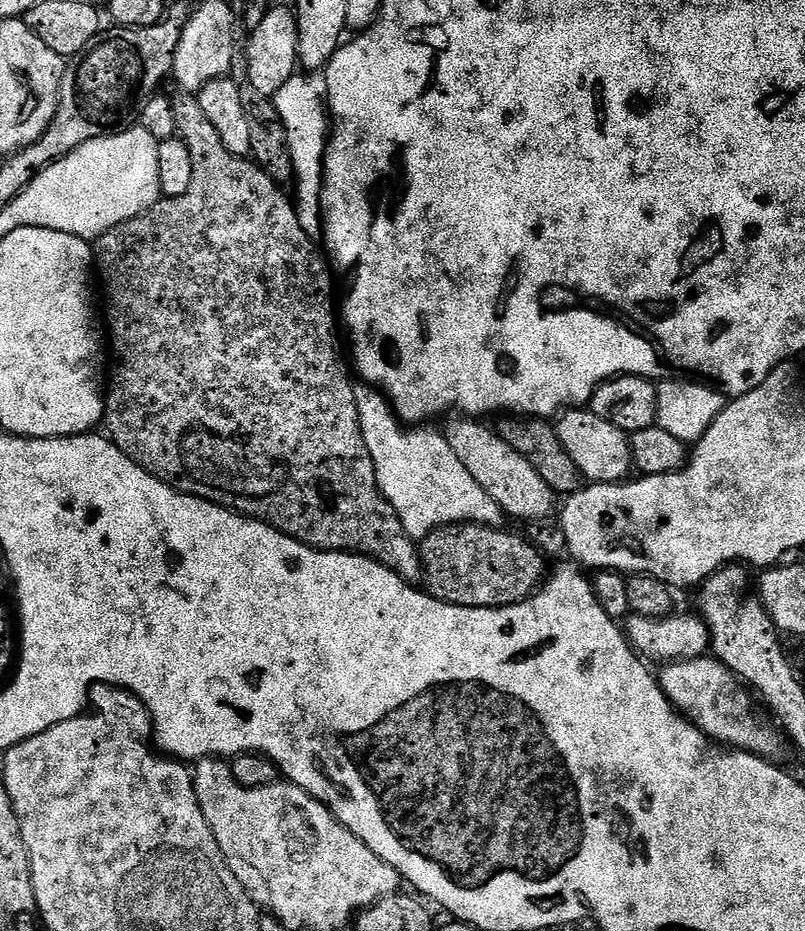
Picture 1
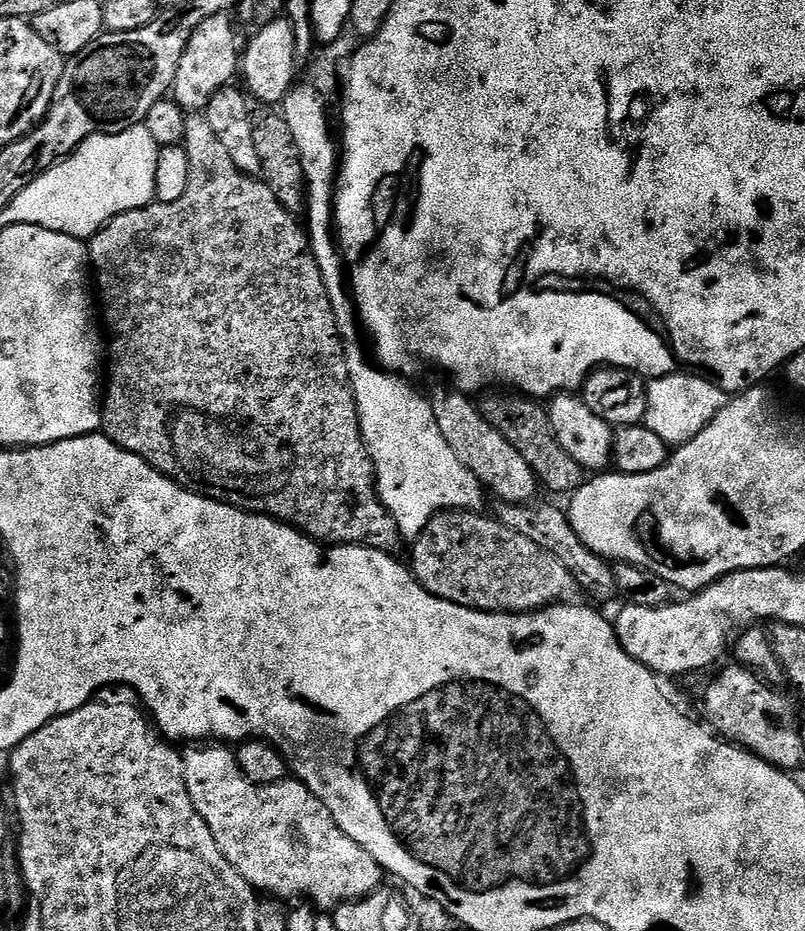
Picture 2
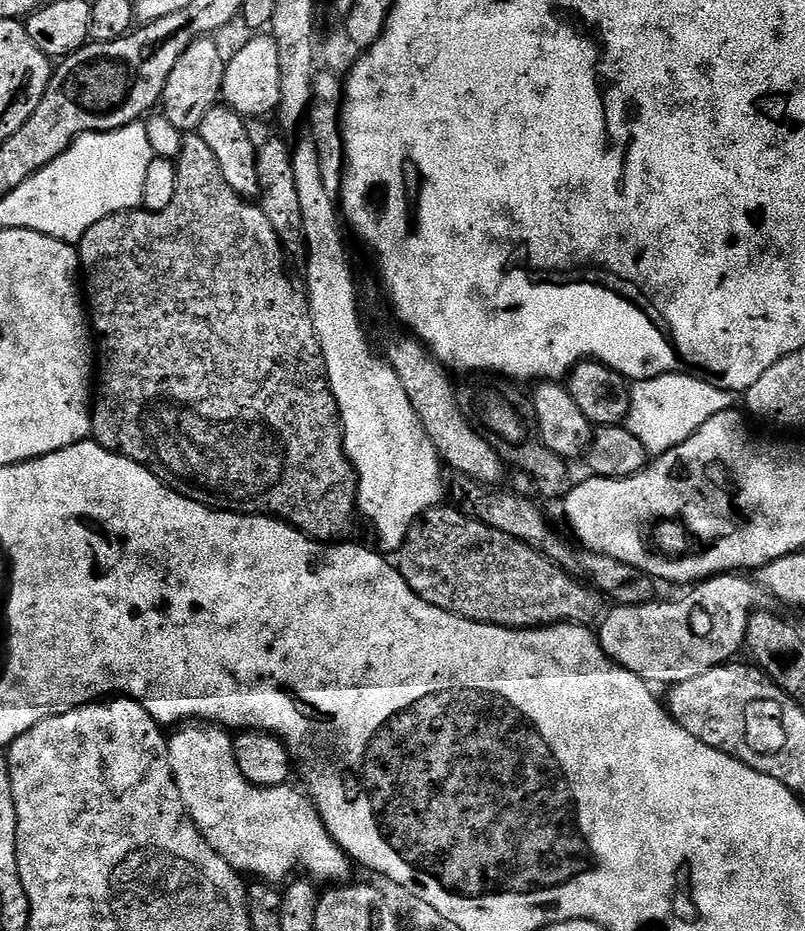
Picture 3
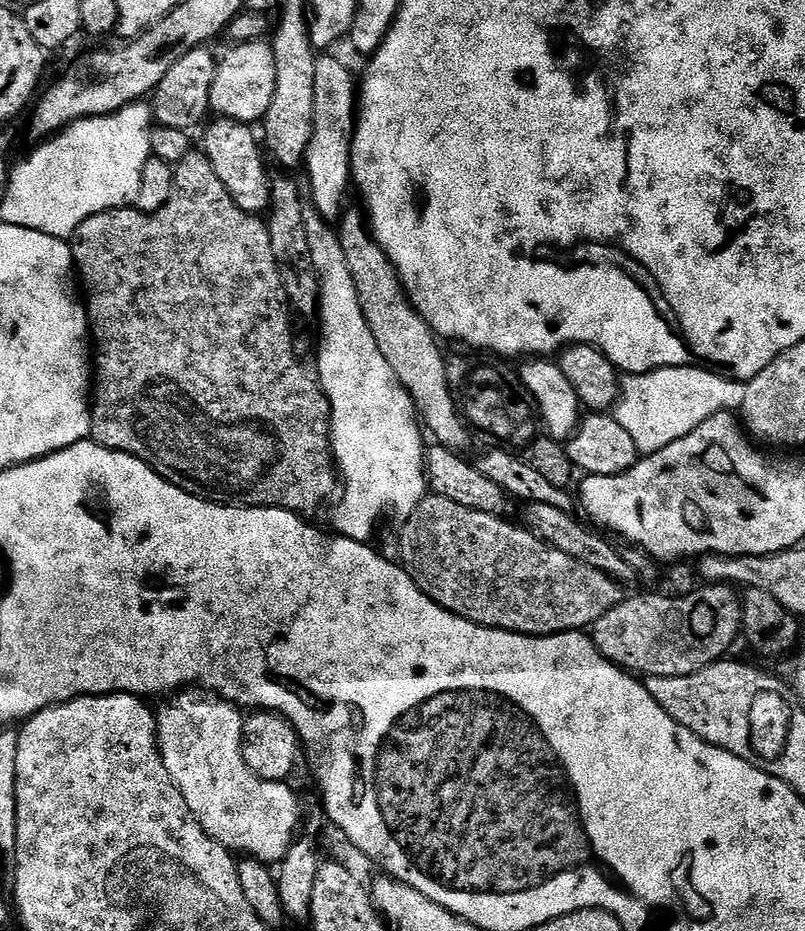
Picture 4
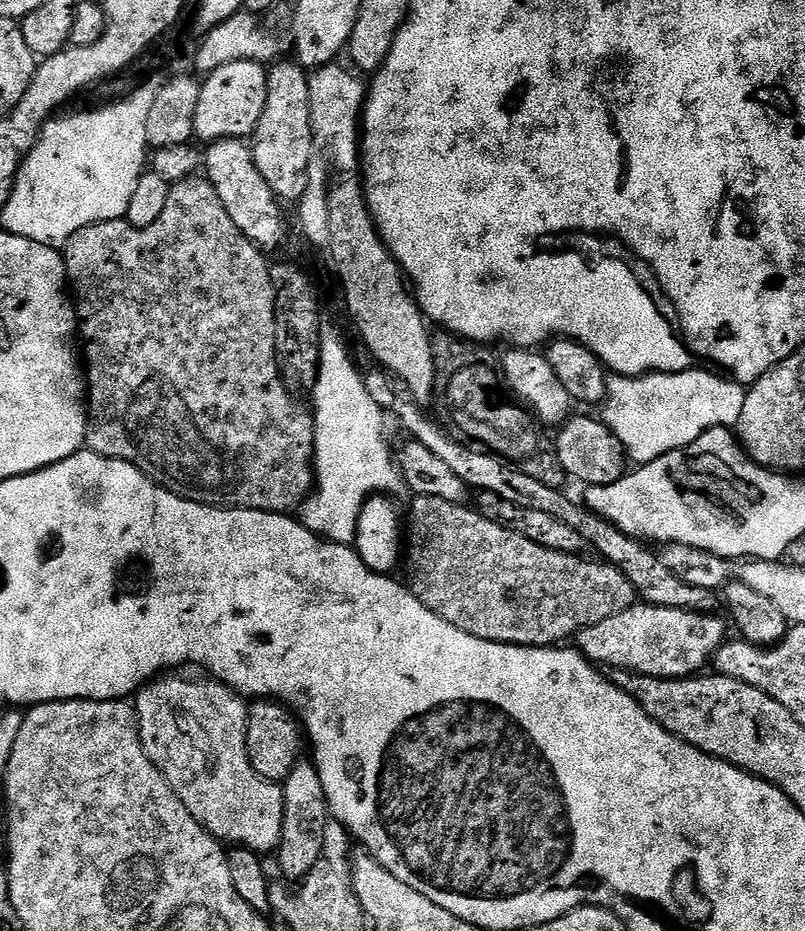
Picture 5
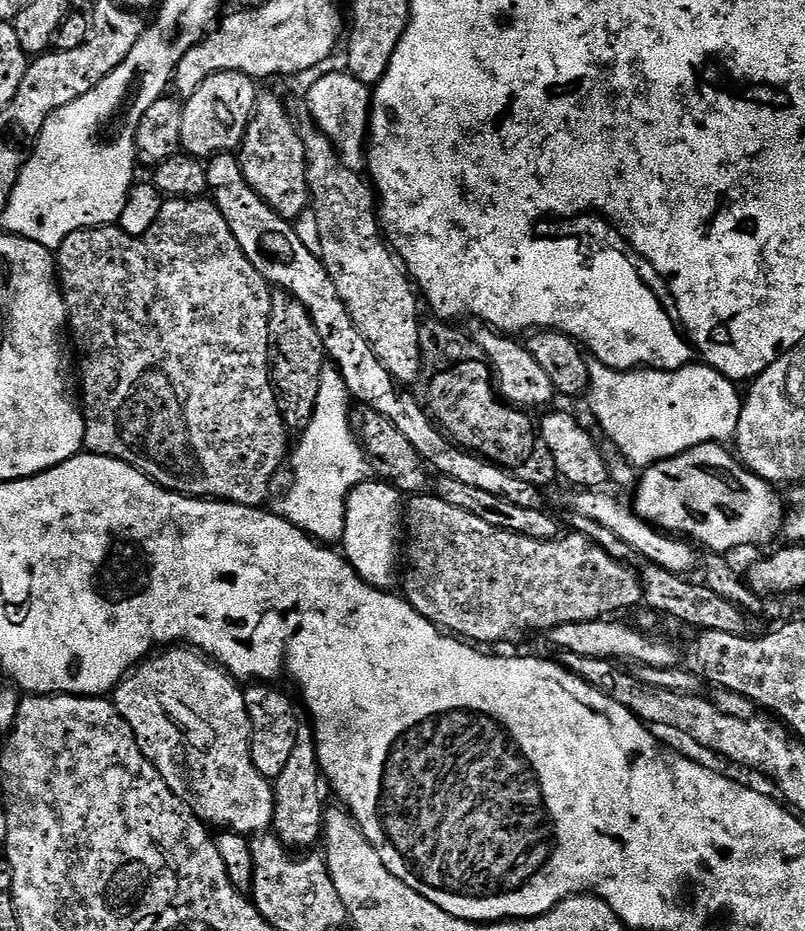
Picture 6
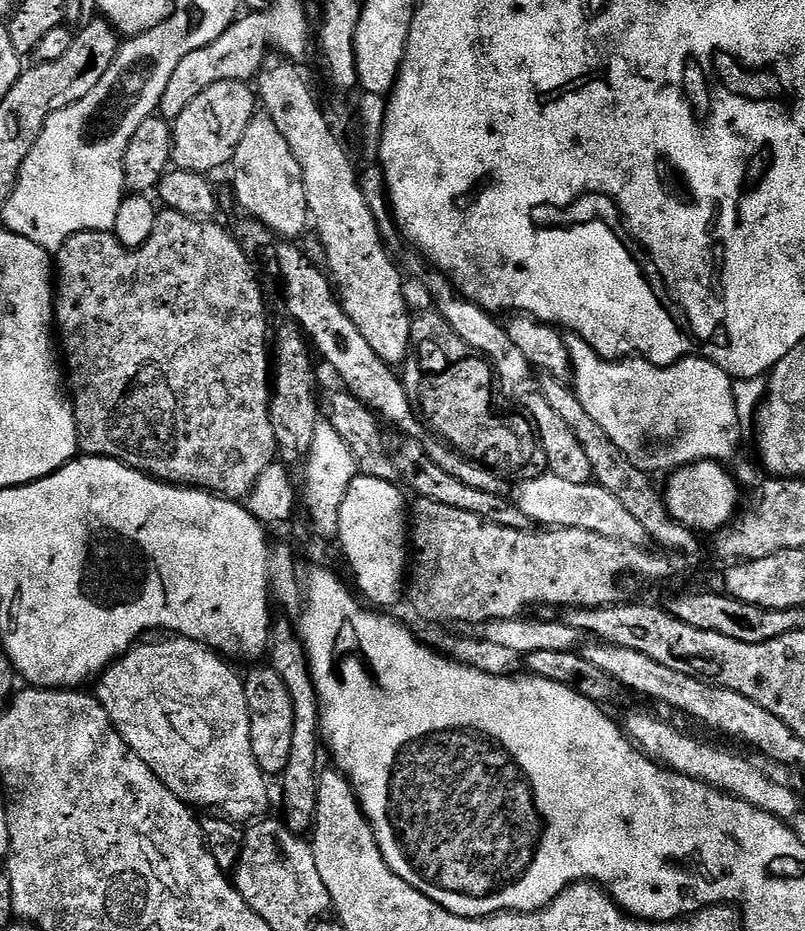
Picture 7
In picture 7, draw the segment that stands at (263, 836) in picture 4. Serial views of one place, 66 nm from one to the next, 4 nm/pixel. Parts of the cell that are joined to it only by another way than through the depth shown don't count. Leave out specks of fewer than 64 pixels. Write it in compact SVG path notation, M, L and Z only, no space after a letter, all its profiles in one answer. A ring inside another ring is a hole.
M168 634L163 638L165 640L152 640L156 638L148 638L143 642L133 644L129 652L124 653L111 668L107 669L95 681L95 684L97 683L96 689L94 689L96 699L100 701L100 705L110 714L112 724L115 725L120 736L127 741L128 746L134 750L134 754L138 754L138 758L142 758L142 762L146 762L146 766L150 766L150 770L154 770L156 777L178 799L183 800L185 804L195 806L197 809L204 808L200 810L215 810L217 813L223 814L228 819L237 822L245 822L244 820L252 822L257 818L263 817L267 813L264 811L268 808L269 781L258 766L258 762L254 762L254 746L250 742L250 714L246 706L246 690L244 689L241 673L236 673L228 665L231 663L221 653L217 652L216 649L199 644L197 640L191 640L185 636L175 634Z

